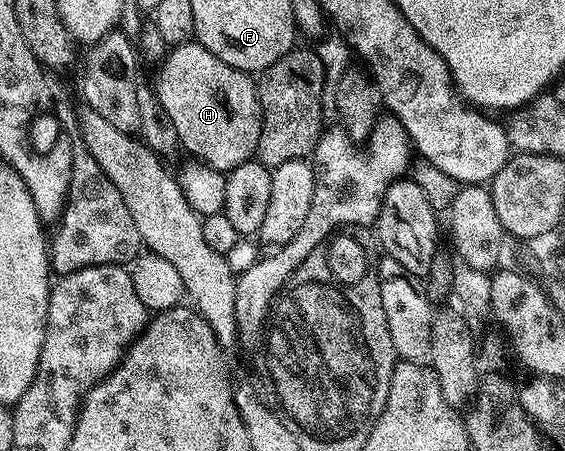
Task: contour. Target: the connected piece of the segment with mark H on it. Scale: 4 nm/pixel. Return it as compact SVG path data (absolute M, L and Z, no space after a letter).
M190 40L181 46L172 47L166 53L163 61L160 63L159 69L161 71L157 74L157 82L155 81L155 89L158 100L162 104L162 108L166 110L167 116L174 125L175 132L178 134L179 146L183 151L186 150L189 156L192 156L196 161L204 162L206 166L210 166L212 170L219 170L228 172L233 170L239 164L250 161L257 153L257 145L259 144L259 132L261 131L261 102L257 98L257 88L252 78L246 71L235 68L231 64L227 64L223 60L219 60L219 56L215 56L207 48L203 48L200 42Z

